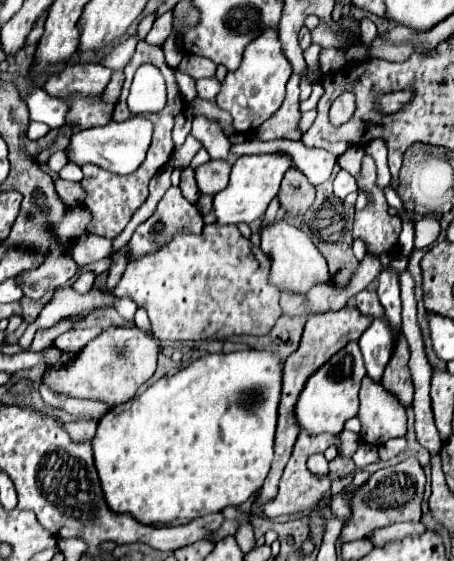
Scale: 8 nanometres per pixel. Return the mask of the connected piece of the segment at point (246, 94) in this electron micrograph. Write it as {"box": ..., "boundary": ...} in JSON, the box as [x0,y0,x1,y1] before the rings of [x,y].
{"box":[216,29,292,133],"boundary":[[[264,29],[244,51],[244,59],[238,71],[228,73],[220,93],[216,97],[218,107],[228,111],[234,119],[234,129],[238,133],[250,133],[268,121],[282,105],[286,95],[286,83],[292,75],[292,65],[282,53],[278,39],[278,29]]]}

